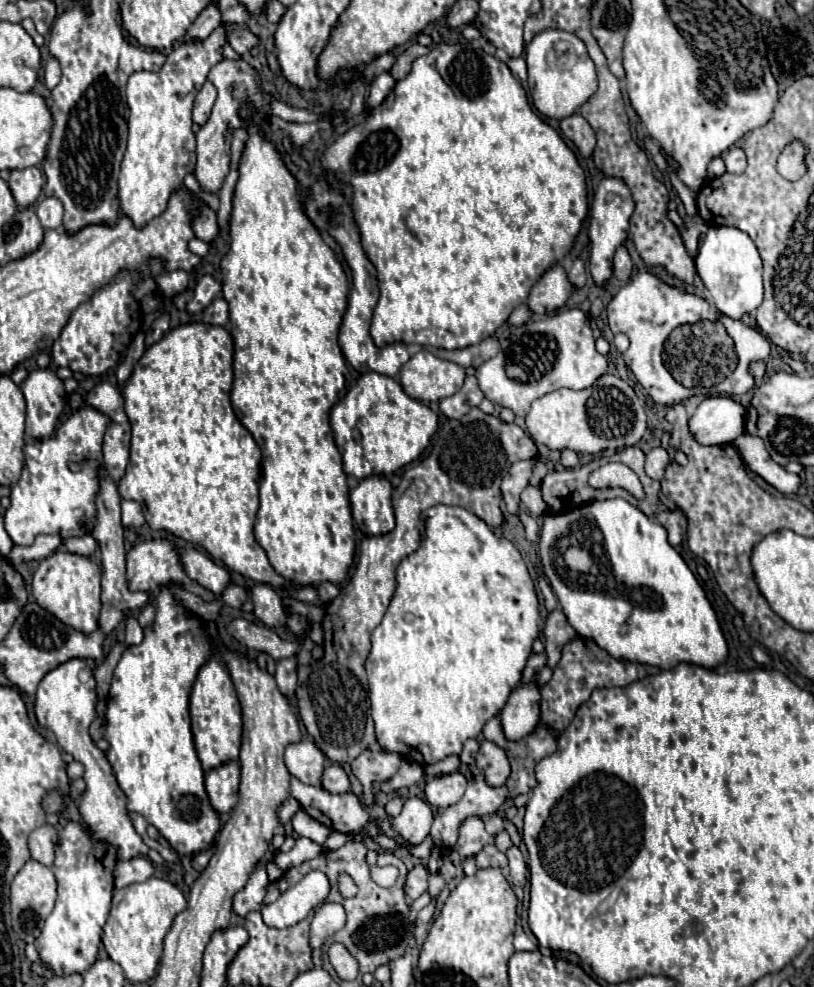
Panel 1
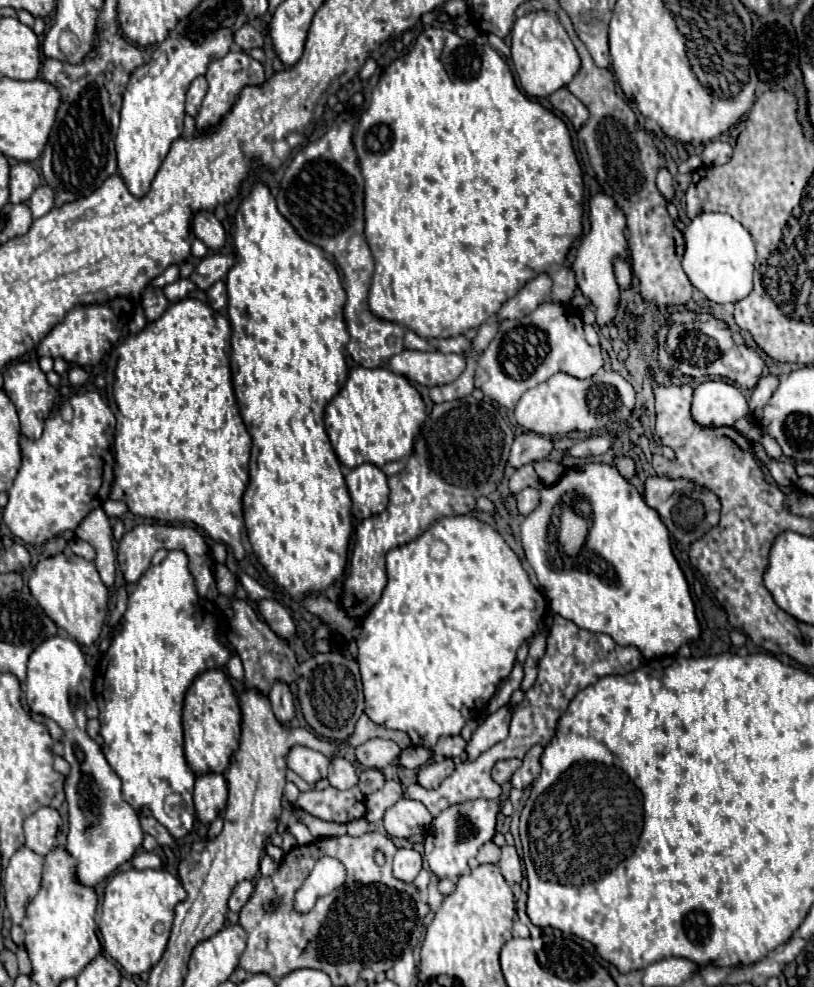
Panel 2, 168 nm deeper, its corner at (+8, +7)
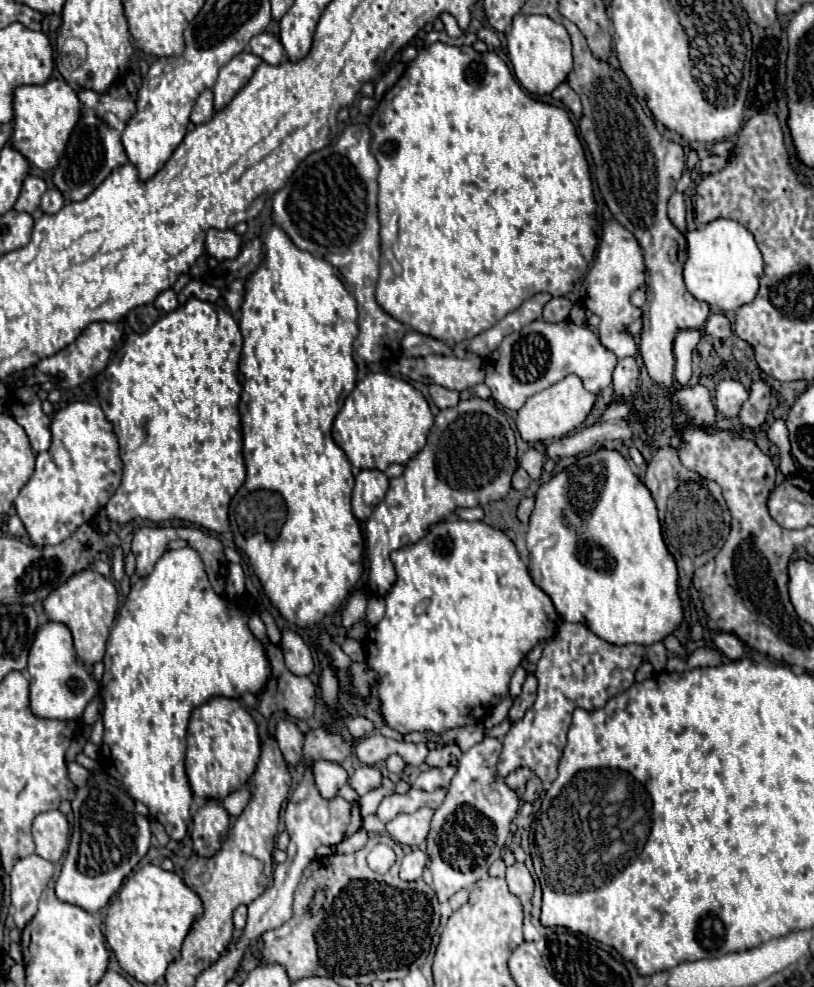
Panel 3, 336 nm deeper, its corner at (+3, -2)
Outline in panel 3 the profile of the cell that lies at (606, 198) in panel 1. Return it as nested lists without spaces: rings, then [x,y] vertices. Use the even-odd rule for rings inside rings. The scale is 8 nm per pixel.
[[[611,219],[603,227],[603,237],[597,247],[595,261],[589,269],[589,273],[583,277],[583,305],[585,309],[599,315],[599,339],[601,343],[611,349],[619,359],[623,357],[635,357],[637,345],[631,335],[627,335],[623,329],[641,317],[641,309],[633,307],[629,301],[629,295],[639,289],[645,281],[645,269],[643,269],[643,253],[639,249],[639,243],[635,241],[633,233],[627,231],[619,221]]]

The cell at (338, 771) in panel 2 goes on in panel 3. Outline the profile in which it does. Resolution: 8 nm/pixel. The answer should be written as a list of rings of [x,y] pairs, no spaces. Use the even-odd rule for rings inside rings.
[[[361,765],[361,767],[357,767],[355,773],[349,777],[347,785],[349,785],[351,789],[355,789],[357,795],[361,797],[361,795],[365,795],[369,789],[377,787],[377,785],[381,783],[381,779],[383,779],[383,775],[381,775],[381,771],[379,771],[377,767]]]

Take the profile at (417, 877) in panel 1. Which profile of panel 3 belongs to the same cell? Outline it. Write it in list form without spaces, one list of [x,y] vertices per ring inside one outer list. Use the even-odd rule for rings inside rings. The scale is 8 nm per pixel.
[[[413,849],[411,853],[405,855],[399,875],[403,881],[417,881],[423,875],[425,865],[427,865],[427,853],[423,853],[421,849]]]

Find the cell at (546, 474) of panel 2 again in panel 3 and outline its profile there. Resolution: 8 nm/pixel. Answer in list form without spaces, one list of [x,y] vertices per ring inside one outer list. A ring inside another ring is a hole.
[[[529,449],[523,459],[521,459],[521,467],[531,475],[531,479],[539,479],[541,477],[541,461],[543,461],[543,453],[537,449]]]

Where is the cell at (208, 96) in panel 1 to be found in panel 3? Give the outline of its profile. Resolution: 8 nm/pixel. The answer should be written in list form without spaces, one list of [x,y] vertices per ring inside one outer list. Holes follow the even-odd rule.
[[[205,89],[201,95],[199,95],[199,99],[195,101],[195,105],[193,105],[193,113],[191,113],[191,121],[195,123],[195,125],[199,125],[199,123],[205,123],[205,121],[209,121],[211,117],[213,117],[213,93],[211,93],[211,89]]]

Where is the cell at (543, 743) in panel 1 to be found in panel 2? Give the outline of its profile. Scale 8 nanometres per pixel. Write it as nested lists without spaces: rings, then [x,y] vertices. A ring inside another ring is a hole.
[[[534,746],[528,750],[528,754],[524,756],[524,764],[520,770],[516,770],[516,774],[512,776],[512,786],[518,788],[518,790],[524,790],[528,788],[540,774],[540,756],[542,756],[542,746]]]

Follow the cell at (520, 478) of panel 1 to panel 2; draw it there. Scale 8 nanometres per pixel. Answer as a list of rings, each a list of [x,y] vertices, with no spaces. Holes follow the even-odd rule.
[[[524,432],[514,438],[512,450],[510,450],[510,466],[520,468],[524,464],[538,462],[552,452],[552,446],[554,442],[550,438],[544,438],[534,432]]]

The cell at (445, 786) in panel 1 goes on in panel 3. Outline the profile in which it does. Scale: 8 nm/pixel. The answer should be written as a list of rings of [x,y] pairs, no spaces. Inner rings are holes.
[[[443,767],[443,769],[429,769],[425,773],[421,773],[415,781],[415,787],[417,789],[423,789],[423,791],[435,791],[437,787],[447,787],[449,781],[453,779],[455,775],[455,767]]]

